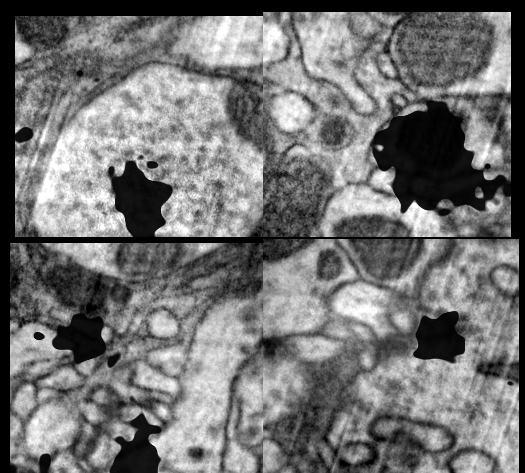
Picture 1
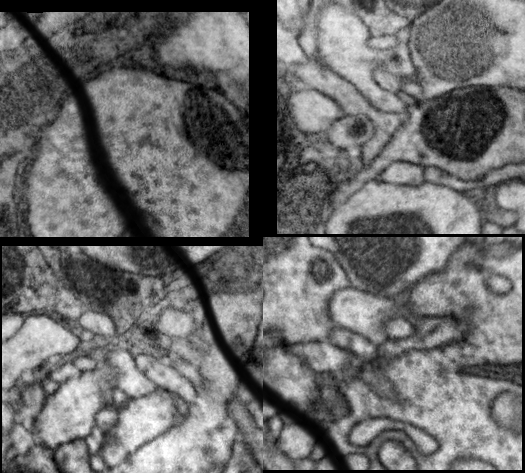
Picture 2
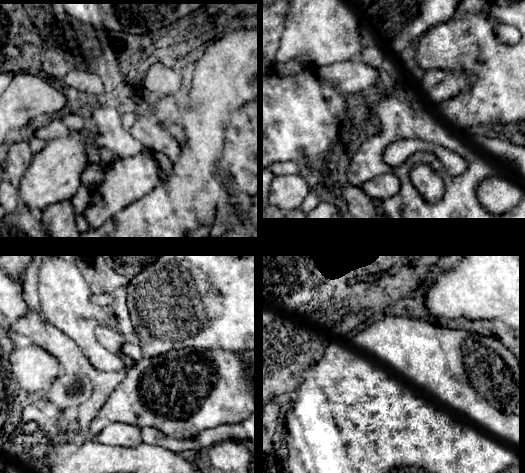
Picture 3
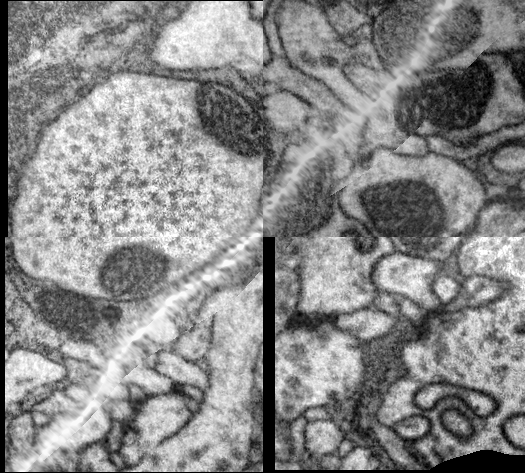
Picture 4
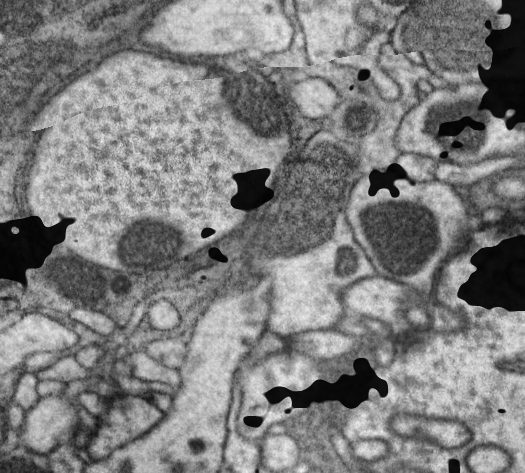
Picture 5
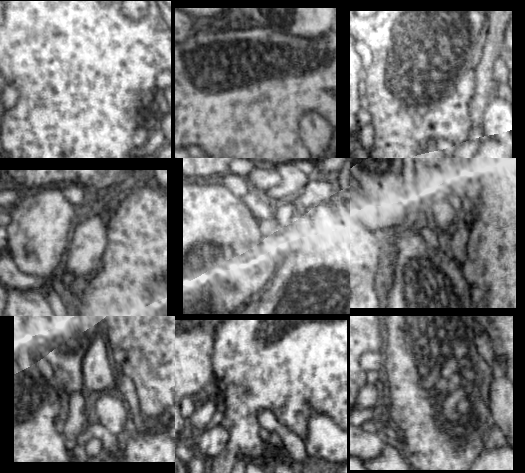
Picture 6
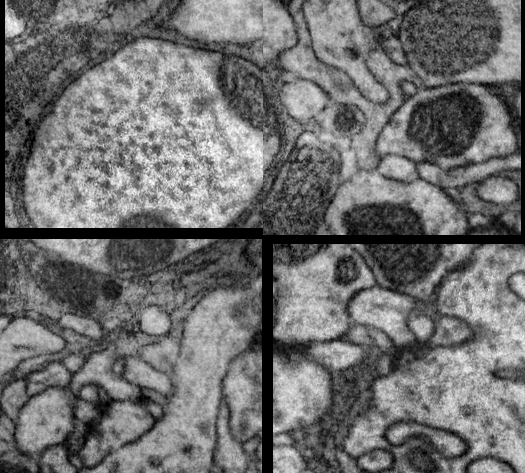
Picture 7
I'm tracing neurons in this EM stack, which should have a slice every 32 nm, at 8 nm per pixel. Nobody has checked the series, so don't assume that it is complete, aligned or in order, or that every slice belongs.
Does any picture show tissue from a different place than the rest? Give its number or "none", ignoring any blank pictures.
6

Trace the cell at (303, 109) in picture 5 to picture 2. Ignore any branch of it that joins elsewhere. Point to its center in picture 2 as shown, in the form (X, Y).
(316, 113)

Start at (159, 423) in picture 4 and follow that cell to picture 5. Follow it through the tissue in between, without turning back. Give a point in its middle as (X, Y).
(128, 417)

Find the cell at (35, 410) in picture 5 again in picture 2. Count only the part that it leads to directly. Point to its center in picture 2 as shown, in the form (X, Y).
(71, 413)

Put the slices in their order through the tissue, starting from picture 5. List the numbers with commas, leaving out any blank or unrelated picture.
5, 1, 7, 4, 3, 2

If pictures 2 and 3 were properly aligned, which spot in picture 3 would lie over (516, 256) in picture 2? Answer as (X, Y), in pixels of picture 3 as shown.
(523, 7)

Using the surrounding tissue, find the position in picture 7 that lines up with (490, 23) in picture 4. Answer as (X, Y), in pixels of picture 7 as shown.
(509, 39)

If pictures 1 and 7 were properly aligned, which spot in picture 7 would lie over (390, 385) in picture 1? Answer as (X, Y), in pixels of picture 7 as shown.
(406, 390)

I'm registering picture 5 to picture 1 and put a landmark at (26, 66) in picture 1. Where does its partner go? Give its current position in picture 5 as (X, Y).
(0, 53)

